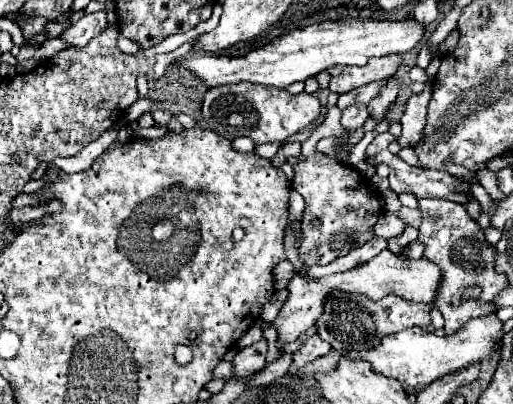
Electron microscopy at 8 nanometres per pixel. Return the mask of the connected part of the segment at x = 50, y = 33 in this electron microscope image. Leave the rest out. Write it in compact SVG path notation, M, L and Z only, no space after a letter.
M63 18L63 20L59 20L59 22L47 22L45 28L43 28L43 34L45 34L47 38L57 38L57 36L59 36L61 32L65 32L69 26L71 26L71 20L69 20L69 18Z

